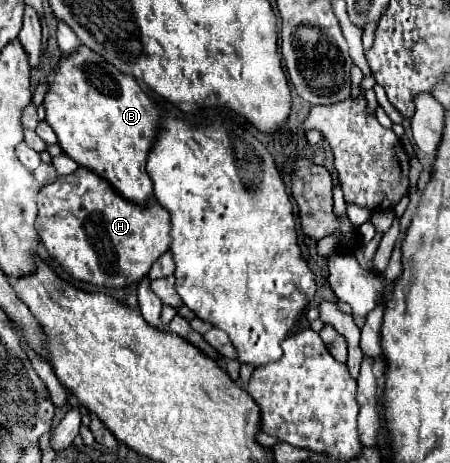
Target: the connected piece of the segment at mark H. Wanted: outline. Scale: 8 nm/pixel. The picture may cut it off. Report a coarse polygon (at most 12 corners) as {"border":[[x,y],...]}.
{"border":[[86,167],[38,193],[38,235],[124,289],[170,249],[170,213]]}

